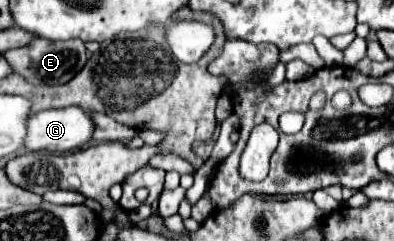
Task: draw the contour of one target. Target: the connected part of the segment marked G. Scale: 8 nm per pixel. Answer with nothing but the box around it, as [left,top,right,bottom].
[25,106,95,154]

